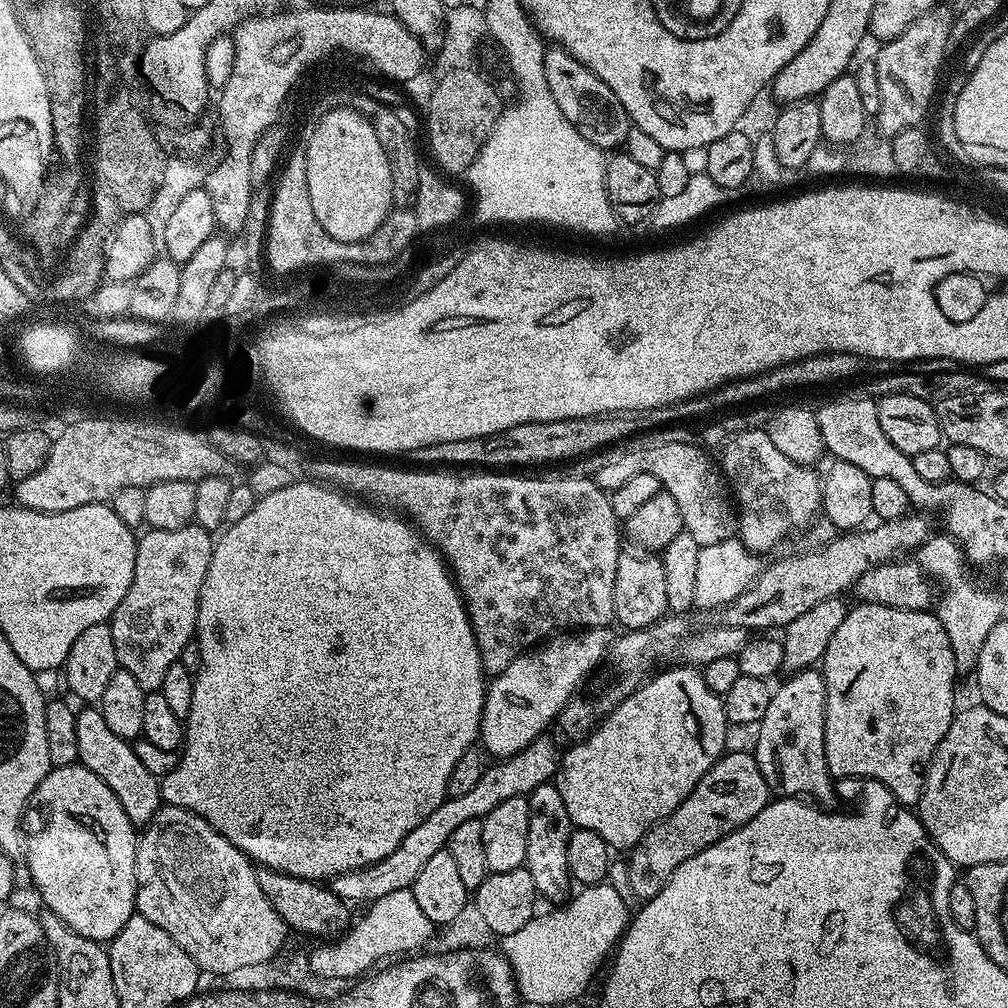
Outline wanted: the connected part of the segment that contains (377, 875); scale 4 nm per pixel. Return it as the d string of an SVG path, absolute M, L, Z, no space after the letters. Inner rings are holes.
M549 738L536 740L530 746L526 746L518 754L507 758L497 759L485 767L482 774L482 782L478 786L473 786L466 794L448 796L434 810L434 814L427 816L402 842L398 842L398 847L393 853L382 858L382 862L374 862L365 868L350 870L346 874L333 876L330 887L338 898L342 898L349 906L367 906L378 898L392 896L394 890L406 890L412 887L414 878L418 878L419 872L426 867L426 861L433 854L445 851L458 826L464 825L471 820L483 820L494 806L499 806L501 802L506 802L509 798L518 798L531 794L538 786L549 783L555 777L559 766L561 749L556 749L556 744Z

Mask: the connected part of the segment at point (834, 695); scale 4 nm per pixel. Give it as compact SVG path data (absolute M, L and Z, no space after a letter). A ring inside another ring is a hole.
M857 603L848 608L846 618L842 618L842 626L834 630L834 638L824 651L822 661L822 673L825 680L825 758L828 763L829 774L833 778L867 778L882 782L894 798L905 806L919 805L924 789L924 774L928 771L928 764L936 748L946 738L946 730L950 730L950 722L956 716L956 676L958 669L954 650L950 646L950 638L942 626L940 619L931 611L925 610L894 610L890 606L878 606L877 604Z

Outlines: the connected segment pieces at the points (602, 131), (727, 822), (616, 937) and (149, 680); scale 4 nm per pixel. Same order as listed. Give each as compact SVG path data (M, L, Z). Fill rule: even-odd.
M548 46L544 49L544 69L546 70L546 86L550 86L550 94L558 110L566 117L566 122L586 138L594 146L602 150L619 149L626 142L626 134L630 134L633 122L626 114L622 102L614 95L614 90L598 78L578 58L574 58L559 46Z
M751 751L731 752L721 756L713 768L706 770L688 797L665 820L658 821L627 853L627 891L632 891L637 901L651 900L666 882L670 882L670 874L674 874L686 858L694 858L694 854L706 850L706 846L714 846L714 842L726 838L726 834L746 826L758 810L767 806L770 791L755 755Z
M612 882L589 884L581 887L579 891L577 896L575 893L567 903L557 907L560 908L557 912L548 912L545 916L537 914L530 922L526 922L526 926L522 926L522 930L503 937L502 951L512 968L516 991L532 1004L563 1006L571 1000L579 1001L580 995L587 990L588 983L595 978L600 963L613 955L616 945L620 943L620 937L628 929L630 911L628 912L628 904L624 901L625 893L620 893Z
M195 522L187 524L182 530L153 528L145 533L136 542L134 578L130 582L130 590L126 590L126 598L118 602L118 610L114 610L110 623L117 665L126 669L138 681L138 686L144 688L145 693L150 693L160 689L162 678L166 678L166 670L170 670L170 666L174 666L183 657L180 655L184 647L193 643L200 591L210 566L214 536Z

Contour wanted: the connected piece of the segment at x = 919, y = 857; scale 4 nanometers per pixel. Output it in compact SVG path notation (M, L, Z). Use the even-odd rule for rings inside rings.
M920 831L920 848L904 860L904 888L900 888L900 896L896 896L896 904L892 904L892 924L896 924L896 932L904 936L904 944L908 944L908 952L920 952L924 960L932 960L936 968L948 968L948 960L952 960L952 948L948 948L948 936L944 936L944 924L956 924L950 918L950 896L944 896L944 912L936 908L936 855L940 847L928 837L928 831Z

